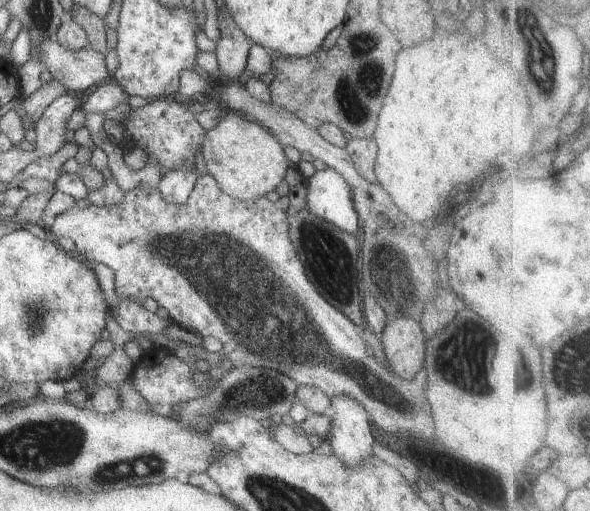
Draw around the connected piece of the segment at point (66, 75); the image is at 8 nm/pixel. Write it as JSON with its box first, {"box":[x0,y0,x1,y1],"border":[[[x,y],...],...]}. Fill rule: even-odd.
{"box":[27,38,109,91],"border":[[[49,38],[41,42],[38,48],[30,48],[30,58],[28,60],[27,67],[31,69],[31,77],[39,75],[43,71],[49,71],[53,78],[69,91],[71,89],[73,91],[85,91],[93,84],[98,85],[109,80],[109,73],[105,66],[105,54],[96,52],[91,47],[75,51],[63,47],[57,39]],[[37,55],[41,55],[41,63],[39,63]]]}

